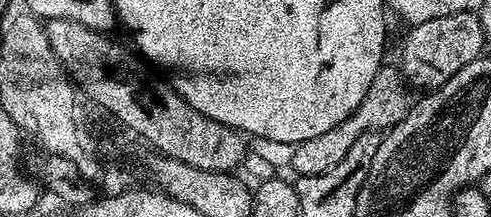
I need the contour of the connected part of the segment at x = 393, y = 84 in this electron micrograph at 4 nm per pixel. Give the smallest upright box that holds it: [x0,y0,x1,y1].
[292,63,411,177]

